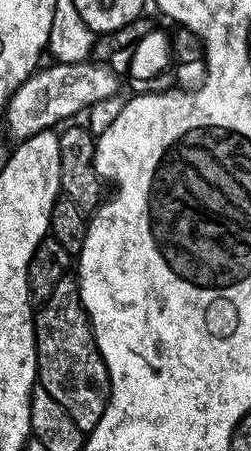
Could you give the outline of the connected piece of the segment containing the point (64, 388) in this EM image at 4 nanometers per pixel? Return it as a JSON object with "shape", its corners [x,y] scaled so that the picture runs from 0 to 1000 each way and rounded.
{"shape":[[[255,616],[227,625],[227,634],[211,634],[211,652],[167,667],[159,683],[171,685],[135,694],[151,858],[195,865],[195,874],[275,909],[275,927],[307,936],[315,951],[355,960],[386,936],[402,936],[402,918],[418,918],[426,882],[442,874],[442,840],[378,765],[363,710],[323,670],[311,619]]]}

